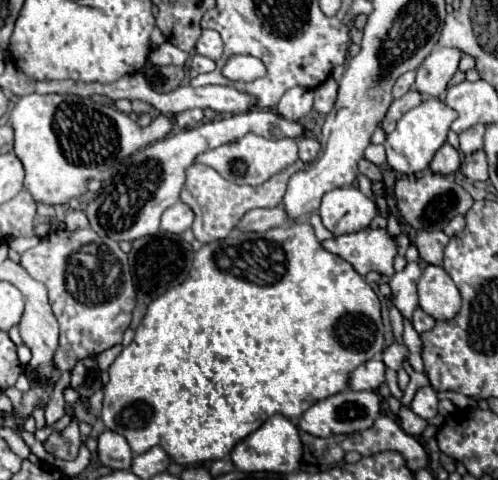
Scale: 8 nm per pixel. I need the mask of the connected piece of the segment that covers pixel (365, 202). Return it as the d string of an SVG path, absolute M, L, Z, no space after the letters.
M344 186L328 192L320 204L322 224L336 236L368 228L376 216L376 206L358 188Z

